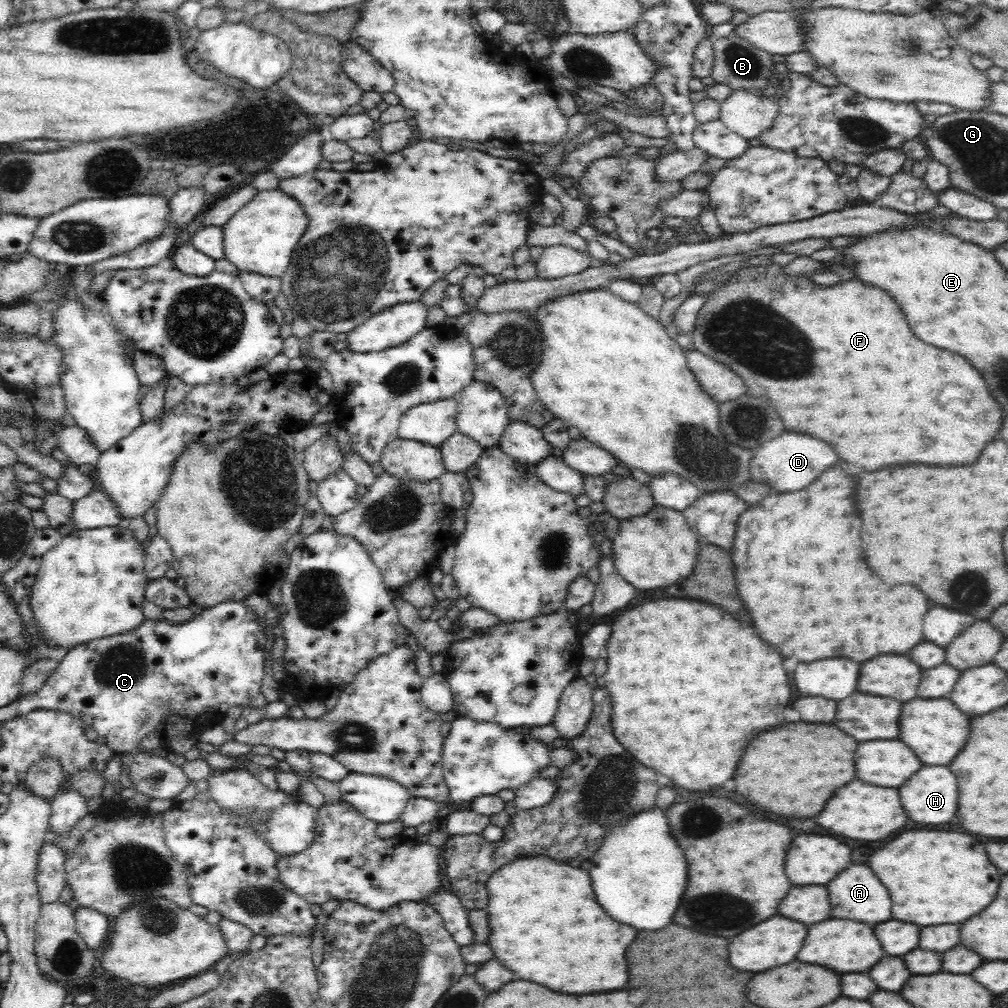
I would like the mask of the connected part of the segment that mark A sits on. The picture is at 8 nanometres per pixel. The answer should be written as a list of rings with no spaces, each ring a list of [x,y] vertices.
[[[850,866],[844,872],[840,872],[834,880],[826,884],[828,898],[832,904],[832,918],[846,918],[846,920],[858,920],[864,924],[880,924],[884,920],[890,920],[890,896],[884,884],[874,876],[874,872],[868,866]]]

